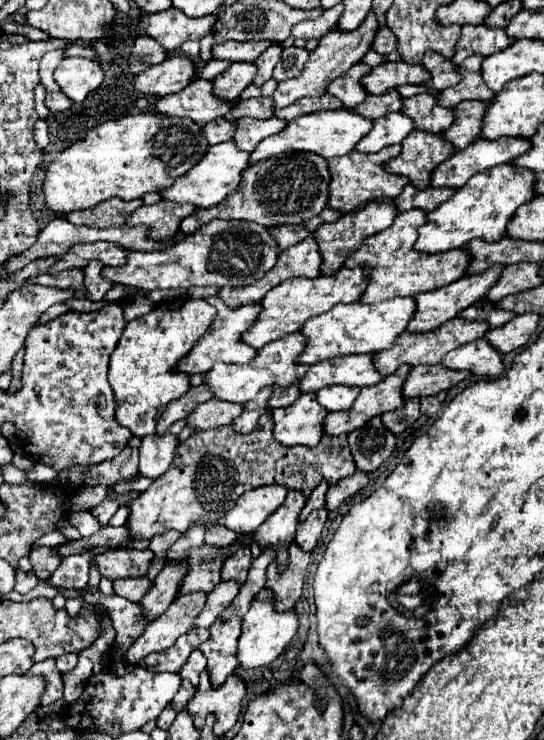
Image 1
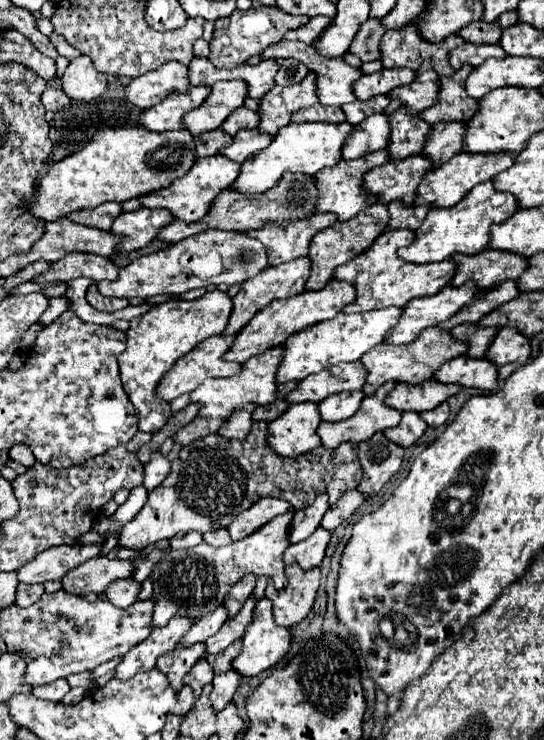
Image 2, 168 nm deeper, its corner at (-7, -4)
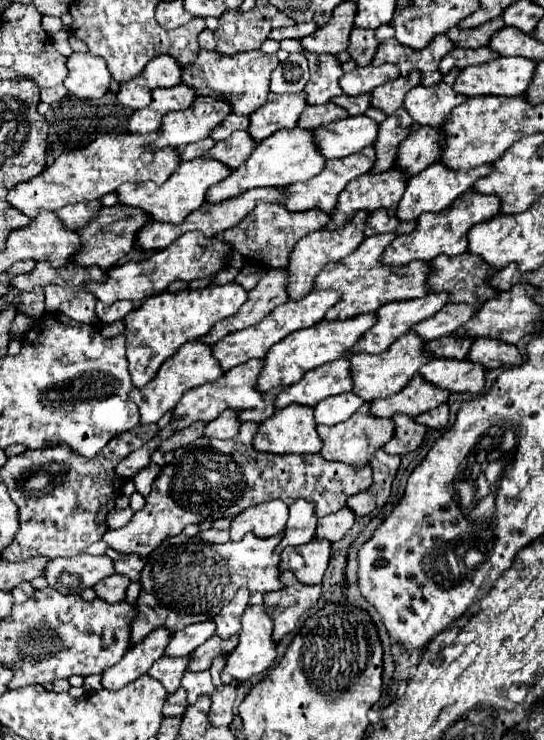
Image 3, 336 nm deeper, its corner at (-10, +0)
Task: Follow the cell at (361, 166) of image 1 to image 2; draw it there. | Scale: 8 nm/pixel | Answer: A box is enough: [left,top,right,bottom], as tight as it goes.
[313,151,387,221]

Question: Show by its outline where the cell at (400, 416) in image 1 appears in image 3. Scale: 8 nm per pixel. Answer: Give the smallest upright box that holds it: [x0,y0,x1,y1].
[382,413,426,455]

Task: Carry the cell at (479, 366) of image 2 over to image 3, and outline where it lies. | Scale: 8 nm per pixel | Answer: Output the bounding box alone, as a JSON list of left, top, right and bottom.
[420,359,486,393]

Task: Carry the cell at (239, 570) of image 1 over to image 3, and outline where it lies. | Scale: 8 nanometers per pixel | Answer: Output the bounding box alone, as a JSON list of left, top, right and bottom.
[214,587,250,637]

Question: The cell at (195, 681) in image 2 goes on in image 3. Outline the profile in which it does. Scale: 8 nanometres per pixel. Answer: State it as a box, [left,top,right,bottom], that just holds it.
[182,671,214,703]

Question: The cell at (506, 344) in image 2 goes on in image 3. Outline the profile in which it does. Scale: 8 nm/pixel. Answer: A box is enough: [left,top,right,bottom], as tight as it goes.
[468,337,524,369]

